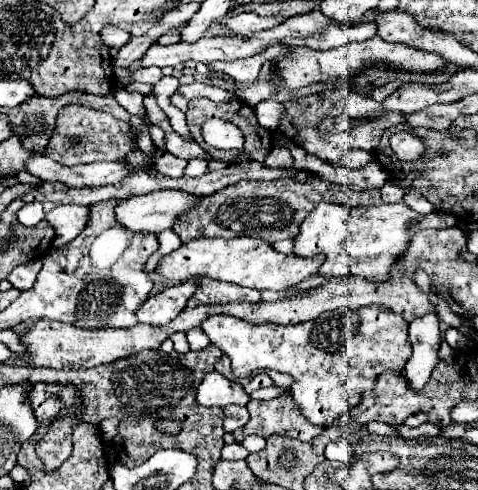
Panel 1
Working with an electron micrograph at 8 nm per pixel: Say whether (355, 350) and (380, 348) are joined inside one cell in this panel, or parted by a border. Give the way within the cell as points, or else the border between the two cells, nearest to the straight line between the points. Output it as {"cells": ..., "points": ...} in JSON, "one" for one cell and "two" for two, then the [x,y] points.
{"cells":"one","points":[[368,354]]}

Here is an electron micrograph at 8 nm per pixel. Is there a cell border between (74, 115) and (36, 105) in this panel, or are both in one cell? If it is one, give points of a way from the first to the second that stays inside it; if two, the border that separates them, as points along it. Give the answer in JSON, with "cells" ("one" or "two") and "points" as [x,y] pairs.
{"cells":"two","points":[[48,149],[57,125],[57,118],[60,116],[61,110],[64,107],[68,107],[68,105],[86,106],[93,110],[106,112],[114,118]]}

